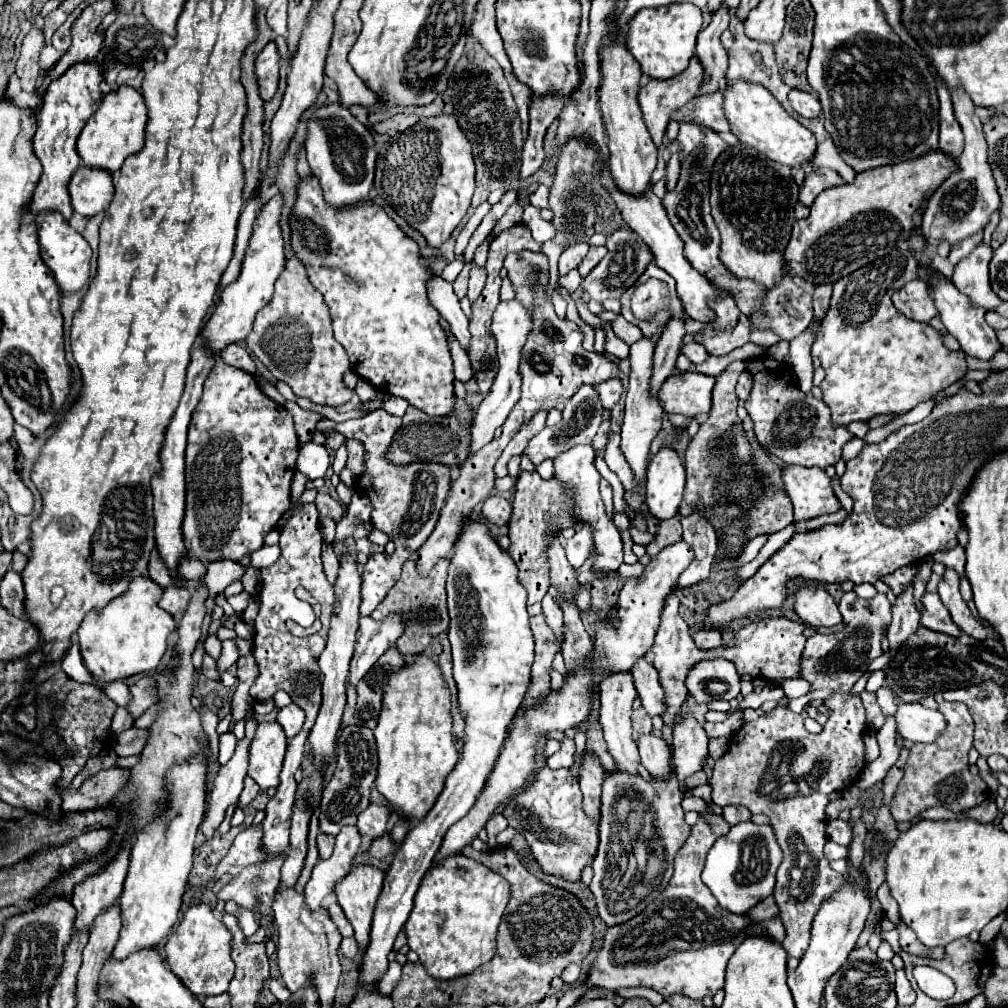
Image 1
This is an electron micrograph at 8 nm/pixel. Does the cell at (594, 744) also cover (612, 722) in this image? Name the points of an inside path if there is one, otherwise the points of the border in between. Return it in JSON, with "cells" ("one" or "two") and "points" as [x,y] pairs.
{"cells":"two","points":[[599,696],[601,703],[599,720],[601,728],[603,728],[608,751],[612,754],[617,768]]}

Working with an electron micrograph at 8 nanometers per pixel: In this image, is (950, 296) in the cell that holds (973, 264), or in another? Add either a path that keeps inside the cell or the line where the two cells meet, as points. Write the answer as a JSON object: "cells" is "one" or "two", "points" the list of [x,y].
{"cells":"two","points":[[951,281],[956,286],[956,289],[960,290],[960,293],[968,297],[972,305],[977,305],[987,312]]}

